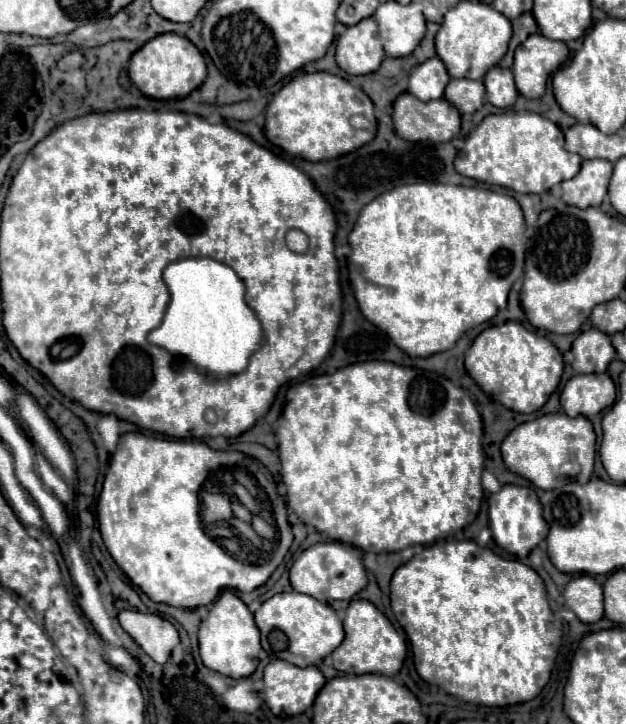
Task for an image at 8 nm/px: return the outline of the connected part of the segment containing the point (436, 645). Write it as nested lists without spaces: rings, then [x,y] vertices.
[[[442,540],[436,542],[428,548],[424,548],[420,554],[416,554],[412,560],[408,560],[406,564],[402,564],[390,582],[390,602],[392,602],[392,612],[398,620],[398,624],[404,628],[410,644],[412,644],[412,654],[414,654],[414,666],[416,672],[420,674],[422,680],[440,686],[444,692],[458,696],[464,702],[474,702],[480,706],[512,706],[512,704],[520,704],[520,702],[528,702],[532,698],[536,698],[542,688],[546,686],[546,682],[550,680],[550,672],[552,666],[556,662],[558,656],[558,648],[562,642],[562,624],[554,618],[550,604],[548,604],[548,596],[546,596],[546,588],[542,578],[526,564],[518,562],[518,560],[504,560],[500,556],[496,556],[492,550],[488,548],[480,548],[474,540]]]

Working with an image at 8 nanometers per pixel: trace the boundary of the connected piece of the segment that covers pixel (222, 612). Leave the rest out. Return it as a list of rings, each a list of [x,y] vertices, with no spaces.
[[[230,590],[222,592],[218,596],[218,600],[212,604],[208,616],[200,622],[198,642],[200,642],[200,658],[202,658],[204,666],[208,666],[210,670],[220,672],[224,676],[236,678],[236,680],[246,678],[256,670],[258,654],[262,650],[260,630],[254,624],[252,612]]]

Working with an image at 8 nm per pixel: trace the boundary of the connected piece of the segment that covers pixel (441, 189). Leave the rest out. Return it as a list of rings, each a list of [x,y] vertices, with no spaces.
[[[418,182],[418,184],[396,186],[396,188],[380,194],[378,198],[368,202],[360,210],[358,220],[356,220],[356,224],[354,224],[354,228],[352,228],[350,236],[348,236],[348,242],[352,246],[348,274],[350,274],[350,284],[354,288],[358,308],[374,326],[378,326],[384,334],[388,334],[392,338],[392,342],[402,352],[406,352],[408,356],[416,358],[416,356],[432,356],[432,354],[444,352],[444,350],[452,348],[456,344],[456,340],[466,330],[490,320],[492,316],[496,316],[498,310],[506,308],[508,292],[510,292],[512,284],[524,272],[524,252],[526,252],[526,236],[524,236],[524,232],[526,232],[526,224],[524,224],[520,204],[512,196],[498,194],[498,192],[494,192],[494,190],[483,185],[468,187],[456,186],[456,184],[424,184],[424,182]]]

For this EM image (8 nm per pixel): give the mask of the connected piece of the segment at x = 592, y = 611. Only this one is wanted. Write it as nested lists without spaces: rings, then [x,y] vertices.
[[[578,576],[564,588],[564,606],[572,610],[580,622],[592,624],[604,616],[602,586],[592,576]]]

